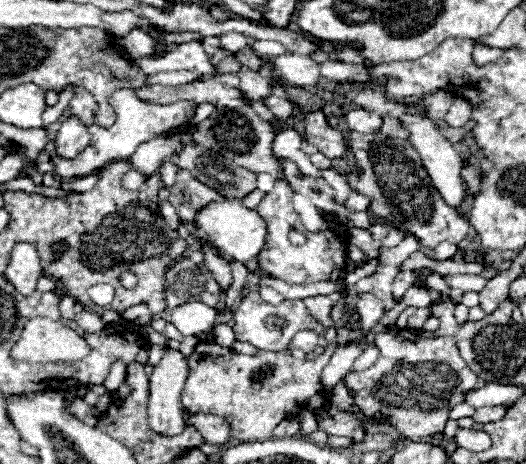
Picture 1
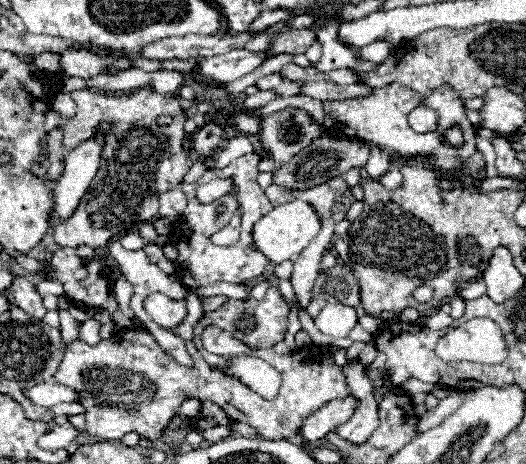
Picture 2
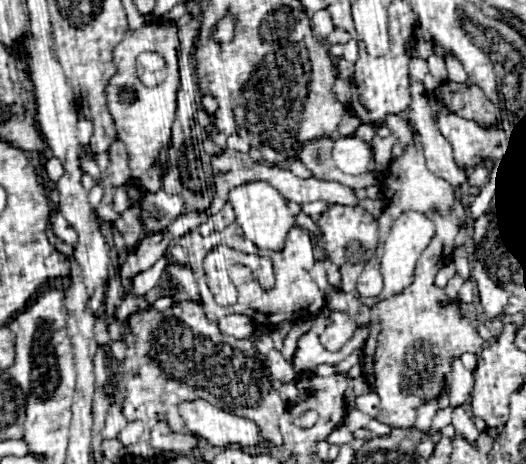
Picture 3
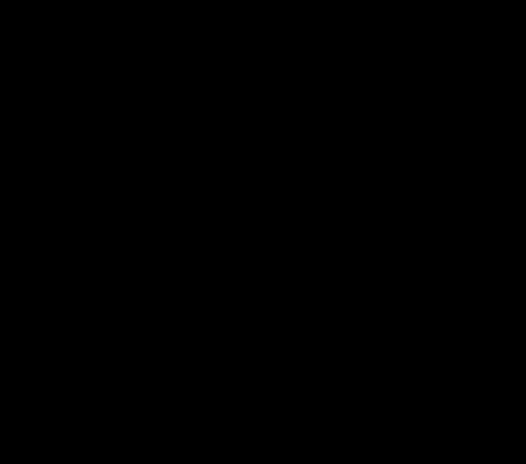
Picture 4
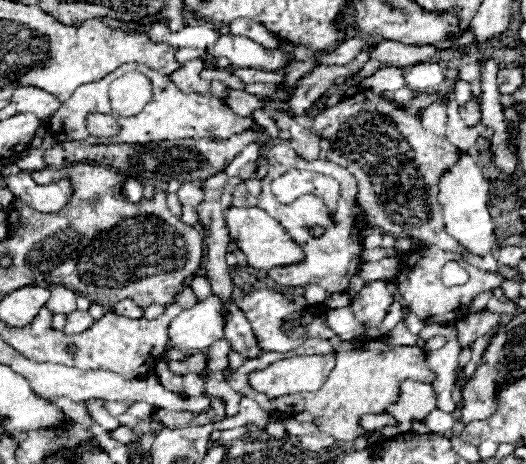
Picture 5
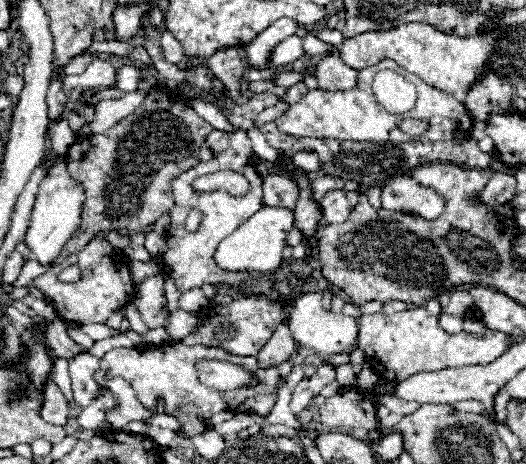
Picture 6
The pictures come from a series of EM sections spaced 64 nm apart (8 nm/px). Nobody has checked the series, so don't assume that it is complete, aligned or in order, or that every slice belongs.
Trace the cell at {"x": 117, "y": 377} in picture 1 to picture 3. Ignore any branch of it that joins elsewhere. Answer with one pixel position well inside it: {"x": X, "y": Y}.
{"x": 419, "y": 67}

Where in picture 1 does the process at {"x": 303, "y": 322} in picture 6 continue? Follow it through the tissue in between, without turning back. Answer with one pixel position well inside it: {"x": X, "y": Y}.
{"x": 191, "y": 318}

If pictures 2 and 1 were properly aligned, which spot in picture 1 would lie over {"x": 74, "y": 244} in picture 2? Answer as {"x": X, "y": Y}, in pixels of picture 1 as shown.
{"x": 451, "y": 244}

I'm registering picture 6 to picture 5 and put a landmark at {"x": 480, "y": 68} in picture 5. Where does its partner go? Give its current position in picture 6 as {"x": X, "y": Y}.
{"x": 45, "y": 68}

